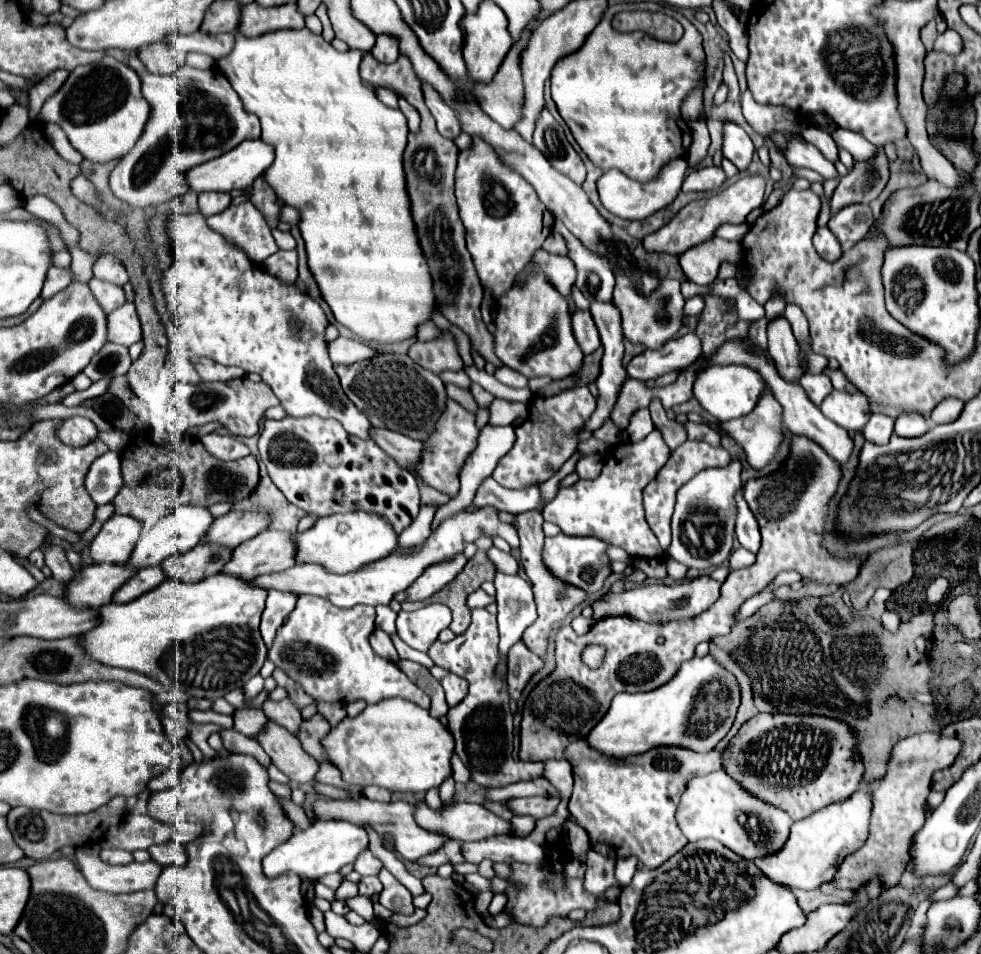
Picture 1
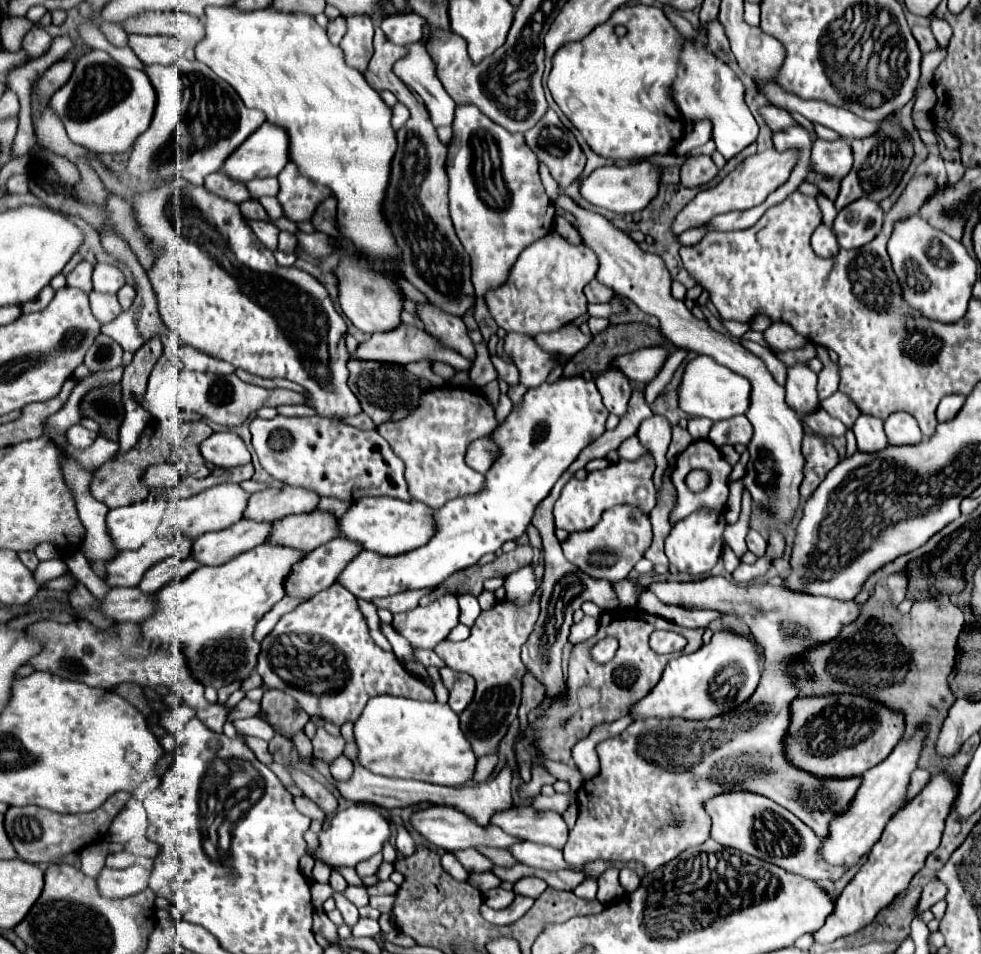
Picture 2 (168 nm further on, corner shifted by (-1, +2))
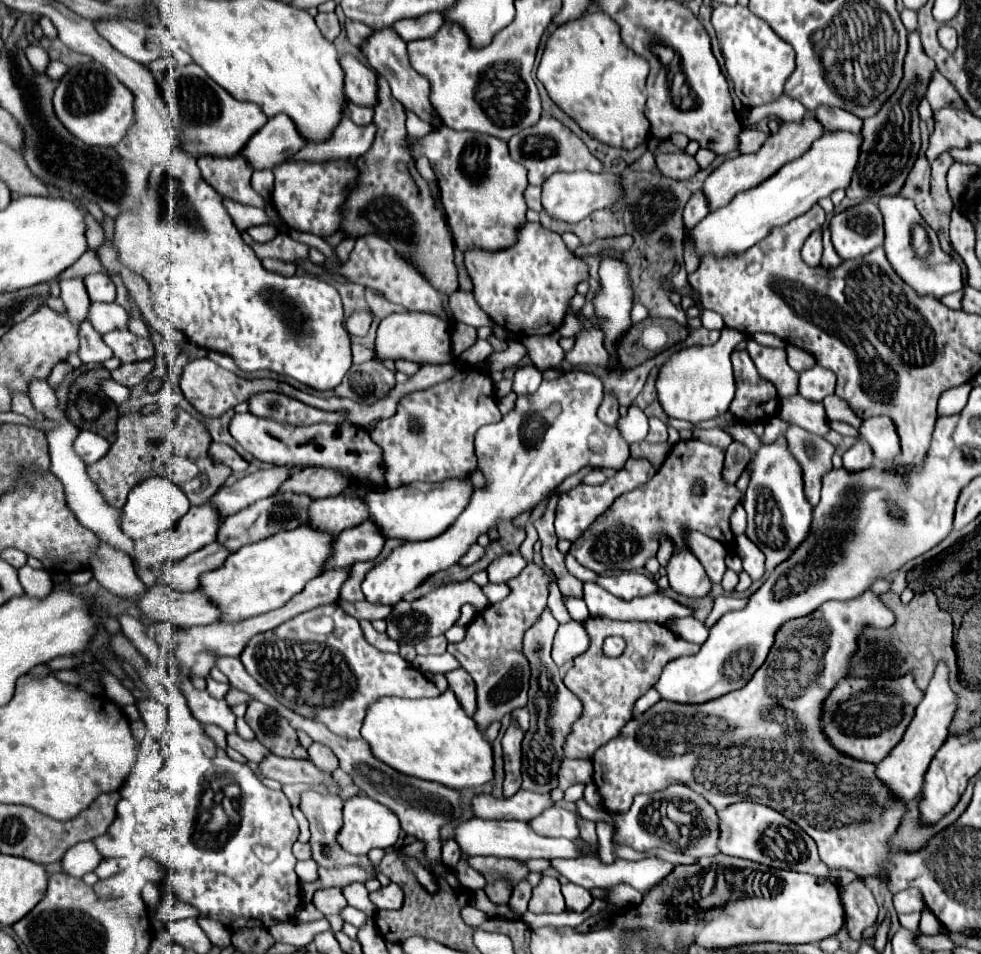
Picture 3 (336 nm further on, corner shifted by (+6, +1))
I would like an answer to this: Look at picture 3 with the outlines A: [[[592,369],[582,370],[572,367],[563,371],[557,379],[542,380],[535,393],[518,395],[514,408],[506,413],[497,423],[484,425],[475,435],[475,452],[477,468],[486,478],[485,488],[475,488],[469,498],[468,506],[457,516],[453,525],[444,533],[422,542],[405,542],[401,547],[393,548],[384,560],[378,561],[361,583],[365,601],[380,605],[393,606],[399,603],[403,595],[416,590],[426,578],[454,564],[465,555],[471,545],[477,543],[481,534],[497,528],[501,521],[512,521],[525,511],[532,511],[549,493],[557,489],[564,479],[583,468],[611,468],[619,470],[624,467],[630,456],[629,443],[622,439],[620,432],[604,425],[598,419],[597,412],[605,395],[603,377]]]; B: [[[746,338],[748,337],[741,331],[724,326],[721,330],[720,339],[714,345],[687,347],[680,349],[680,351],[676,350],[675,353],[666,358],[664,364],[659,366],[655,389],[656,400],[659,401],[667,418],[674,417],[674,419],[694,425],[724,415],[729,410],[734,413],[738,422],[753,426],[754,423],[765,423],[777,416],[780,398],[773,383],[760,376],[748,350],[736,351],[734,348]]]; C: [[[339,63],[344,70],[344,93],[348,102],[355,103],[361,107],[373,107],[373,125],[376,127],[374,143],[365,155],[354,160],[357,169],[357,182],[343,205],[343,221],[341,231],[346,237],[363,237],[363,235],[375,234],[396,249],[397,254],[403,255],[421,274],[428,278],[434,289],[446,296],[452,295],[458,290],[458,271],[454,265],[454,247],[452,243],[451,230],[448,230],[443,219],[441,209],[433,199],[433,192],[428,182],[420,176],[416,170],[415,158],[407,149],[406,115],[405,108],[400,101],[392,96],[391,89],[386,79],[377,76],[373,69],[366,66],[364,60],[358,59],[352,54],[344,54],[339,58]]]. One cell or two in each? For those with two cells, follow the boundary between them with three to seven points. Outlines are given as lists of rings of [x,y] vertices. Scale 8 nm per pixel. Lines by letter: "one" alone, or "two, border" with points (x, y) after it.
A: one
B: two, border (734, 349), (730, 353), (730, 359), (735, 390), (729, 404), (729, 409)
C: two, border (377, 76), (376, 103), (374, 107)

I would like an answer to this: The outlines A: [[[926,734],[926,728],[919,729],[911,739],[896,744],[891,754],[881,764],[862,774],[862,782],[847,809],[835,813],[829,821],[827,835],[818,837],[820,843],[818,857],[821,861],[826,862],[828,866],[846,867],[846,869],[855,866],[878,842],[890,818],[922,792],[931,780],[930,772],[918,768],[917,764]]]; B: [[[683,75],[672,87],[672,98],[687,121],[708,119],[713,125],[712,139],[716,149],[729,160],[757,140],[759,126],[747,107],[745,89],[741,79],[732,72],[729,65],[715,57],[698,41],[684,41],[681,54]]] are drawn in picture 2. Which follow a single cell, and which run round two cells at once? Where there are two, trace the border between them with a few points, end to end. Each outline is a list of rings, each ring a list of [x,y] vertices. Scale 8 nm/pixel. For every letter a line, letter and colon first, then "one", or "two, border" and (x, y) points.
A: two, border (917, 768), (909, 776), (908, 784), (905, 788), (904, 804)
B: one

